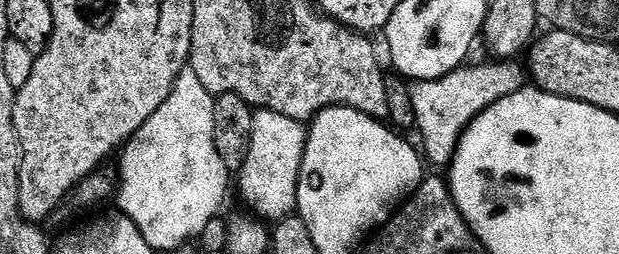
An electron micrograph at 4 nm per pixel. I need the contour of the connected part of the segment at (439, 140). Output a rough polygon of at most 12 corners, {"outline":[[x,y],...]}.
{"outline":[[511,60],[411,86],[430,165],[450,167],[467,125],[524,89]]}

